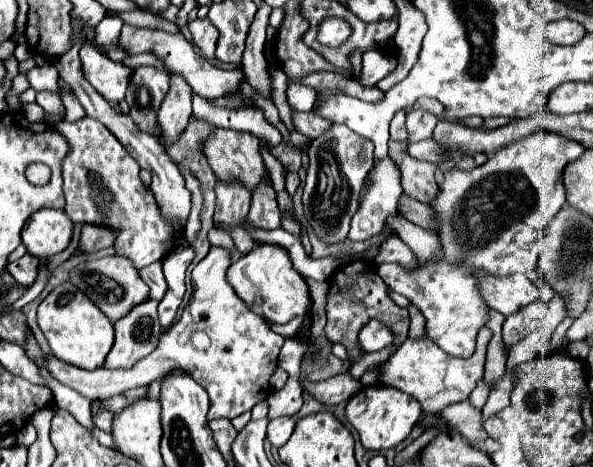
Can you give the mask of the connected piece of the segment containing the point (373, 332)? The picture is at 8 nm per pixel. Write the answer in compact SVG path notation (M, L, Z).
M370 320L358 336L358 344L362 352L376 352L394 342L394 332L378 320Z

